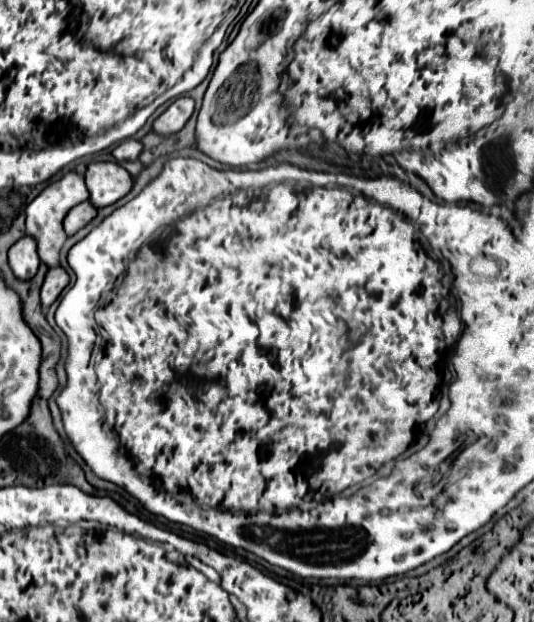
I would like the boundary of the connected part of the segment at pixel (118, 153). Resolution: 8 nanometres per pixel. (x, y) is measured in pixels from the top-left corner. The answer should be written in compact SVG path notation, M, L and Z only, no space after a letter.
M127 139L127 141L123 141L121 145L117 145L117 147L111 151L111 155L113 155L119 163L123 163L123 161L135 161L141 151L143 151L143 143L141 143L141 141L137 141L137 139Z

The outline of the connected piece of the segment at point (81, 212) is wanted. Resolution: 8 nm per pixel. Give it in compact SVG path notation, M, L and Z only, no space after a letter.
M85 201L85 203L75 205L75 207L67 213L67 217L65 217L65 221L63 221L65 233L67 233L67 235L75 235L75 233L77 233L79 229L83 229L91 219L95 219L95 215L97 215L97 207L91 205L91 201Z

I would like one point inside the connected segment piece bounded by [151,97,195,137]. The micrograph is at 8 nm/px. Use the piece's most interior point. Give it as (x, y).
(177, 114)

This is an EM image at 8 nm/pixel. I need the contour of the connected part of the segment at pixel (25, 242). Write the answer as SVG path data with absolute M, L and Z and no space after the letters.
M25 235L9 249L9 265L19 279L33 279L39 263L37 243L33 241L33 237Z

